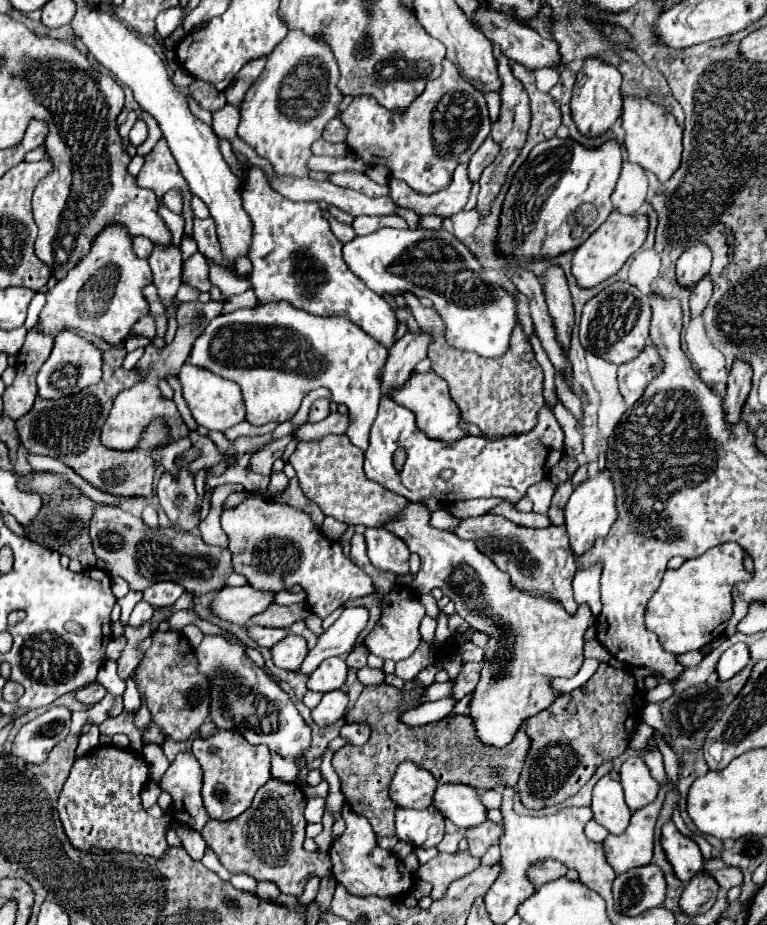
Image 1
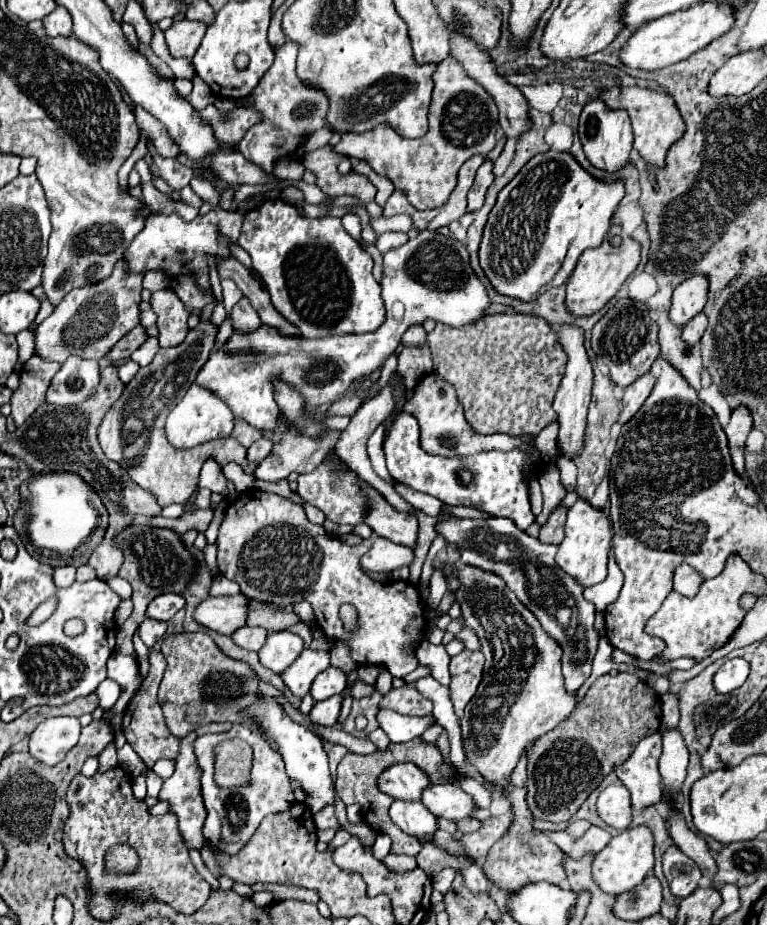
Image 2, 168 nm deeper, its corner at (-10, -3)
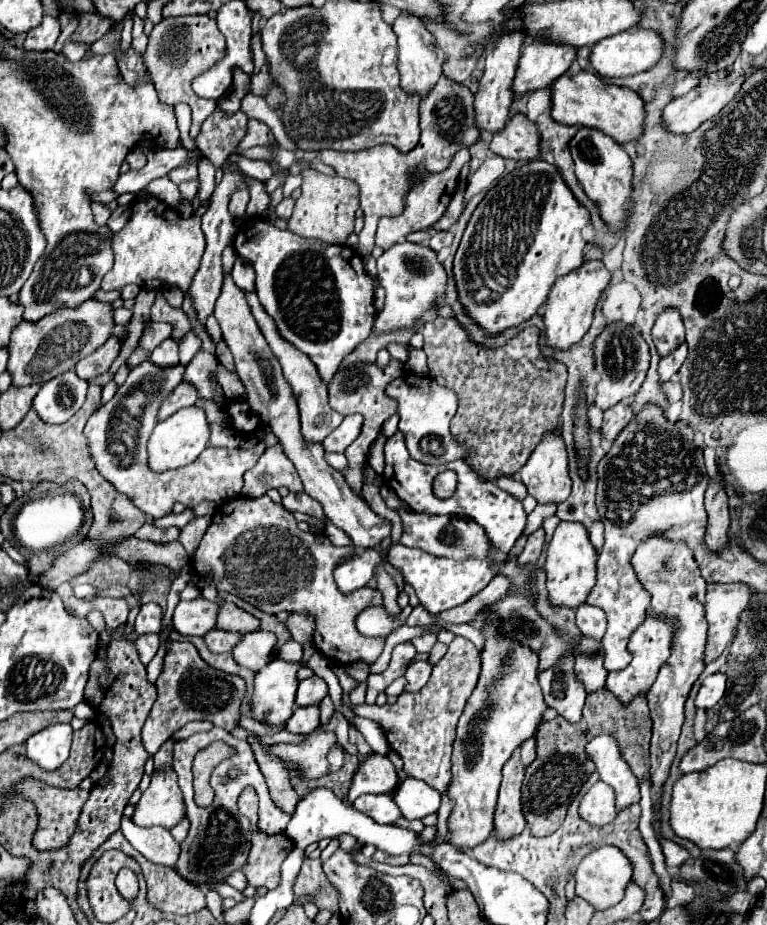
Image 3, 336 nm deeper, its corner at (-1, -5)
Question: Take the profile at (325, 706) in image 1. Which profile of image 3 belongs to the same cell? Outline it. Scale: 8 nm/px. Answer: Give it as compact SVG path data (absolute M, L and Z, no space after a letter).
M318 706L296 708L294 714L286 722L286 730L292 734L310 734L320 726L320 710Z

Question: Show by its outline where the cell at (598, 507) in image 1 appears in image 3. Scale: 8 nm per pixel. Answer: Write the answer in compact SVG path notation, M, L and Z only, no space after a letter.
M560 522L554 538L548 546L548 556L544 564L546 572L546 592L550 606L556 608L578 608L586 602L586 596L596 582L596 550L588 540L588 532L582 524L576 522Z

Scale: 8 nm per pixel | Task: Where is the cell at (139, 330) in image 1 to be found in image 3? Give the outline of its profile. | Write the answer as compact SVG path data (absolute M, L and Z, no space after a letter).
M116 336L108 338L104 342L104 346L100 346L98 350L94 350L90 356L82 358L74 366L76 376L80 376L82 380L92 380L92 378L104 374L110 368L110 364L116 360L118 352L120 352L120 344L116 344Z

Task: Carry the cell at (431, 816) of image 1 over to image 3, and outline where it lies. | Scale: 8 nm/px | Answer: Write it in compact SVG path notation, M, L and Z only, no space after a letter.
M388 794L360 796L354 802L354 806L356 806L356 810L370 816L378 824L394 824L400 818L400 810L396 810L396 804L390 800Z

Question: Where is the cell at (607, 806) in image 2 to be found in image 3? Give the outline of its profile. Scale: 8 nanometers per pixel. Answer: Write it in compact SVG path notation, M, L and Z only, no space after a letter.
M596 782L582 798L578 814L592 826L604 826L616 818L614 792L604 782Z

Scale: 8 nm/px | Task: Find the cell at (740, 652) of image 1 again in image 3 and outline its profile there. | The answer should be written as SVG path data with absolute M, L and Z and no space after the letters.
M716 672L716 674L708 676L708 678L702 682L694 704L696 704L696 708L710 710L710 708L716 706L716 702L724 696L724 692L726 692L726 674Z

